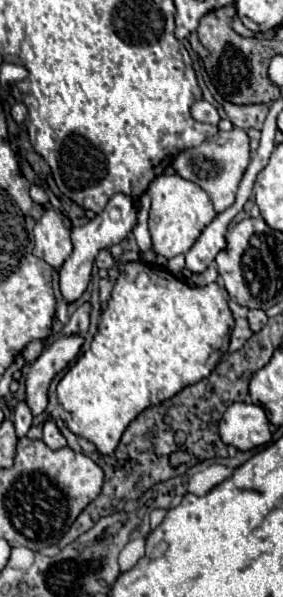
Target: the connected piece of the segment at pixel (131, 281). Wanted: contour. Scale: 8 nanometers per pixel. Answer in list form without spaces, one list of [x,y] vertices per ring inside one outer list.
[[[127,262],[127,264],[121,268],[121,274],[119,274],[117,282],[115,282],[115,288],[113,288],[113,292],[111,292],[111,298],[109,298],[109,302],[107,302],[107,308],[105,308],[103,314],[101,314],[101,320],[99,320],[99,326],[97,326],[97,334],[95,334],[93,340],[91,340],[91,348],[89,348],[87,352],[83,352],[83,354],[77,358],[75,366],[69,368],[67,374],[61,378],[61,382],[57,384],[57,398],[59,398],[59,404],[71,414],[72,420],[69,419],[65,421],[69,430],[73,432],[73,434],[77,434],[77,436],[81,436],[81,438],[93,442],[101,454],[111,454],[111,452],[115,452],[115,448],[117,448],[117,444],[119,444],[119,440],[121,440],[125,428],[127,428],[143,410],[147,410],[149,406],[157,406],[157,404],[161,404],[163,400],[169,400],[171,396],[175,396],[177,392],[181,392],[185,386],[191,386],[191,384],[195,384],[195,382],[207,378],[207,376],[211,374],[211,370],[217,366],[219,358],[227,352],[231,328],[233,328],[233,324],[235,324],[235,320],[233,320],[233,316],[231,316],[231,310],[229,310],[228,300],[229,295],[227,291],[219,286],[219,284],[215,284],[215,282],[213,282],[213,284],[207,284],[207,286],[201,286],[201,288],[199,288],[199,286],[187,286],[183,280],[175,278],[175,276],[173,276],[169,270],[165,270],[165,268],[159,268],[159,266],[155,268],[155,266],[143,264],[143,262]]]

